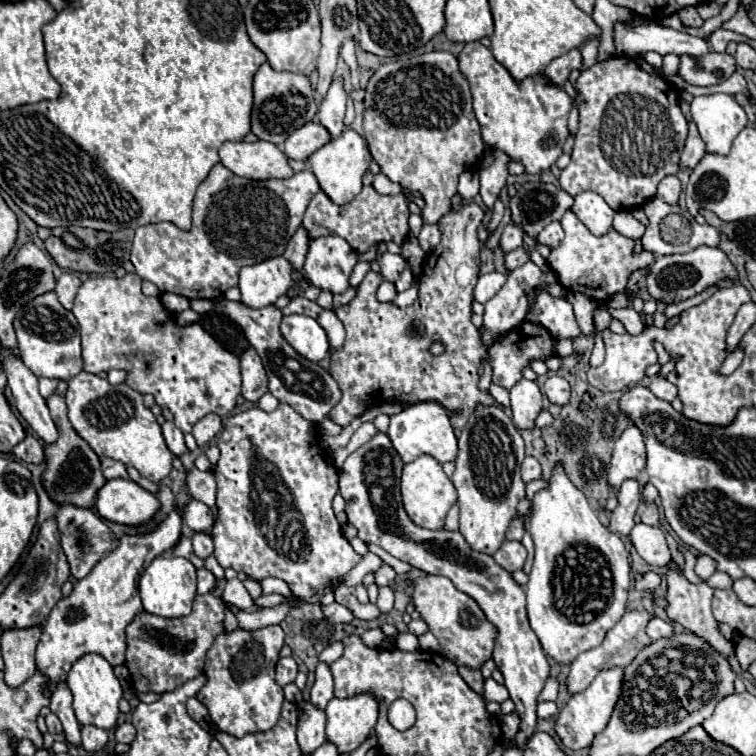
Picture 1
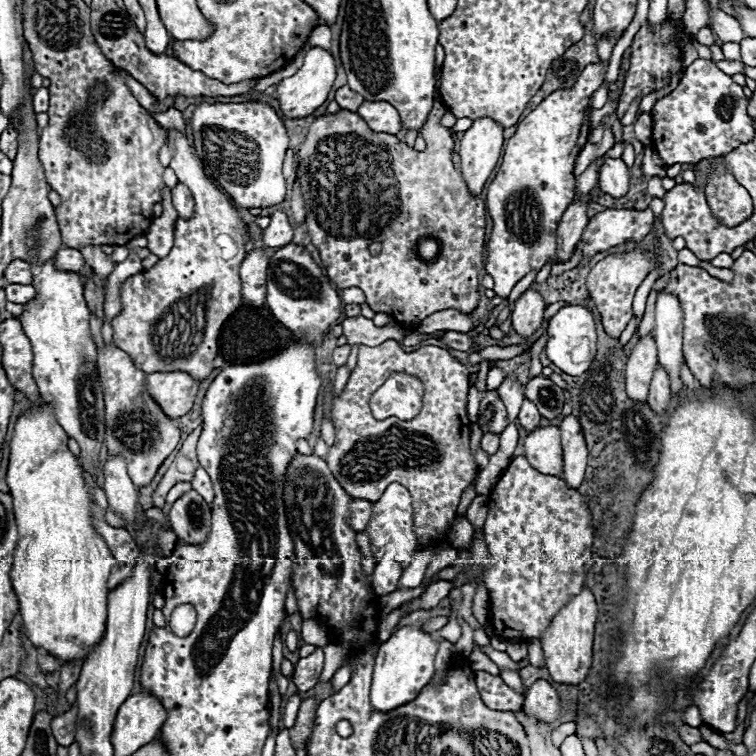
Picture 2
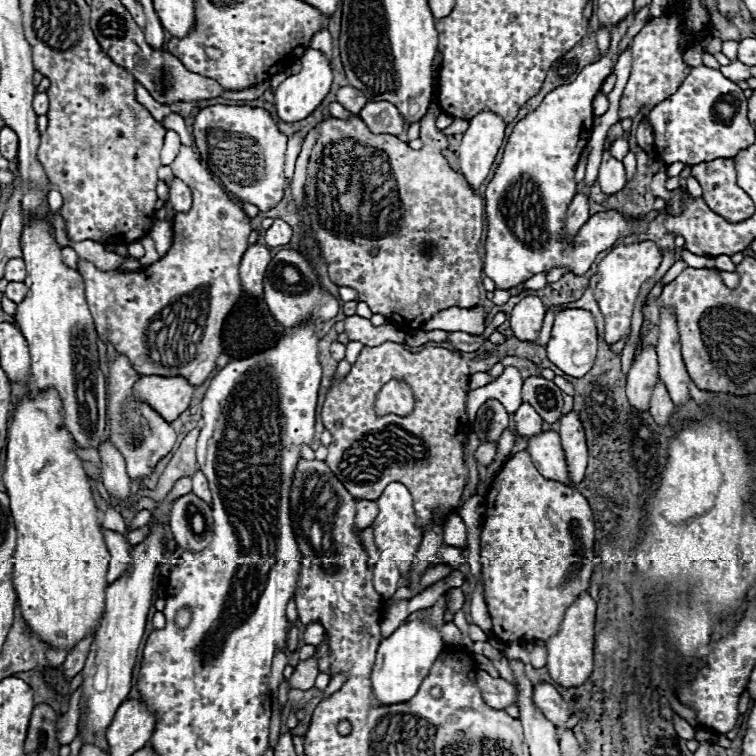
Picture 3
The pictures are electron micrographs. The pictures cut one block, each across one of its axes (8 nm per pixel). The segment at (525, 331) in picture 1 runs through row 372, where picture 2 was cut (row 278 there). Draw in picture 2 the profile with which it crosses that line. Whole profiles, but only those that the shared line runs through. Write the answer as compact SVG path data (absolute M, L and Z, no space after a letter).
M608 62L590 64L580 74L574 88L556 90L550 96L546 96L524 120L518 122L514 136L508 140L506 152L502 156L502 164L486 192L488 212L494 222L490 242L488 242L486 272L494 278L494 292L500 298L508 298L512 288L530 270L540 270L548 260L556 258L556 228L564 210L574 200L574 162L580 150L584 148L584 144L588 142L588 134L592 130L590 128L590 96L604 82L606 68L608 68Z

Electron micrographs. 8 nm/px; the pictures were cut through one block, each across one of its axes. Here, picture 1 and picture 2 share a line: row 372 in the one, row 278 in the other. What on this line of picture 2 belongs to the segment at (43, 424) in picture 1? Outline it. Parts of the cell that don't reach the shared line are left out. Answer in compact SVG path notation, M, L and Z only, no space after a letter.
M14 260L14 262L6 268L4 278L6 278L10 284L32 284L30 266L28 266L24 260Z

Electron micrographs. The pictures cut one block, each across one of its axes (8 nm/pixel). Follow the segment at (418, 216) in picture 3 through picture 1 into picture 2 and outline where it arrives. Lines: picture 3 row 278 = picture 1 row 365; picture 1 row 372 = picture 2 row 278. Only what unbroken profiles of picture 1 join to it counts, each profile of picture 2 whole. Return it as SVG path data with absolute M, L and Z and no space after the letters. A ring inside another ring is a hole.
M436 102L428 122L424 124L424 140L428 142L426 152L408 148L392 134L372 132L356 112L338 110L336 114L318 116L312 122L310 132L296 154L308 234L320 252L330 280L340 290L352 286L364 290L366 302L374 312L400 312L400 316L392 318L406 324L414 322L414 326L434 312L448 308L460 310L462 314L472 314L480 302L480 272L484 270L486 244L486 208L480 198L472 198L468 194L462 174L452 166L454 138L450 128L440 124L446 110L448 108L444 104ZM420 238L436 238L440 242L440 254L434 262L424 262L418 256L416 246Z

